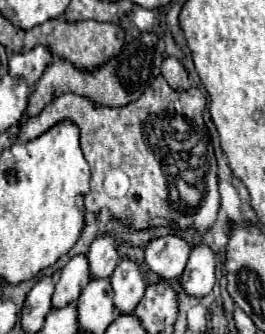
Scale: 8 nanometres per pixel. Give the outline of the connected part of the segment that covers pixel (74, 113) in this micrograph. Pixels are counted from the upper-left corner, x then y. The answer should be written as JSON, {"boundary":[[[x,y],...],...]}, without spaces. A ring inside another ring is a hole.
{"boundary":[[[156,77],[154,83],[148,87],[148,91],[144,91],[140,99],[124,107],[106,107],[76,93],[62,93],[52,103],[48,103],[40,115],[24,117],[20,121],[18,139],[30,141],[30,139],[40,137],[42,131],[50,129],[52,125],[64,119],[74,121],[80,127],[82,151],[92,169],[90,191],[84,197],[86,211],[98,213],[102,207],[108,207],[112,217],[124,223],[130,223],[134,229],[174,225],[174,229],[196,227],[198,231],[208,231],[218,217],[220,195],[218,195],[218,179],[216,179],[216,157],[214,157],[210,135],[202,117],[204,109],[206,109],[206,97],[198,87],[188,89],[188,105],[184,105],[180,91],[170,89],[162,77]],[[196,145],[204,145],[204,167],[196,167],[194,163],[198,161]],[[166,163],[172,163],[174,167],[174,181],[166,181],[166,175],[164,175]],[[200,201],[206,203],[206,211],[192,209],[192,205],[200,205]]]}

